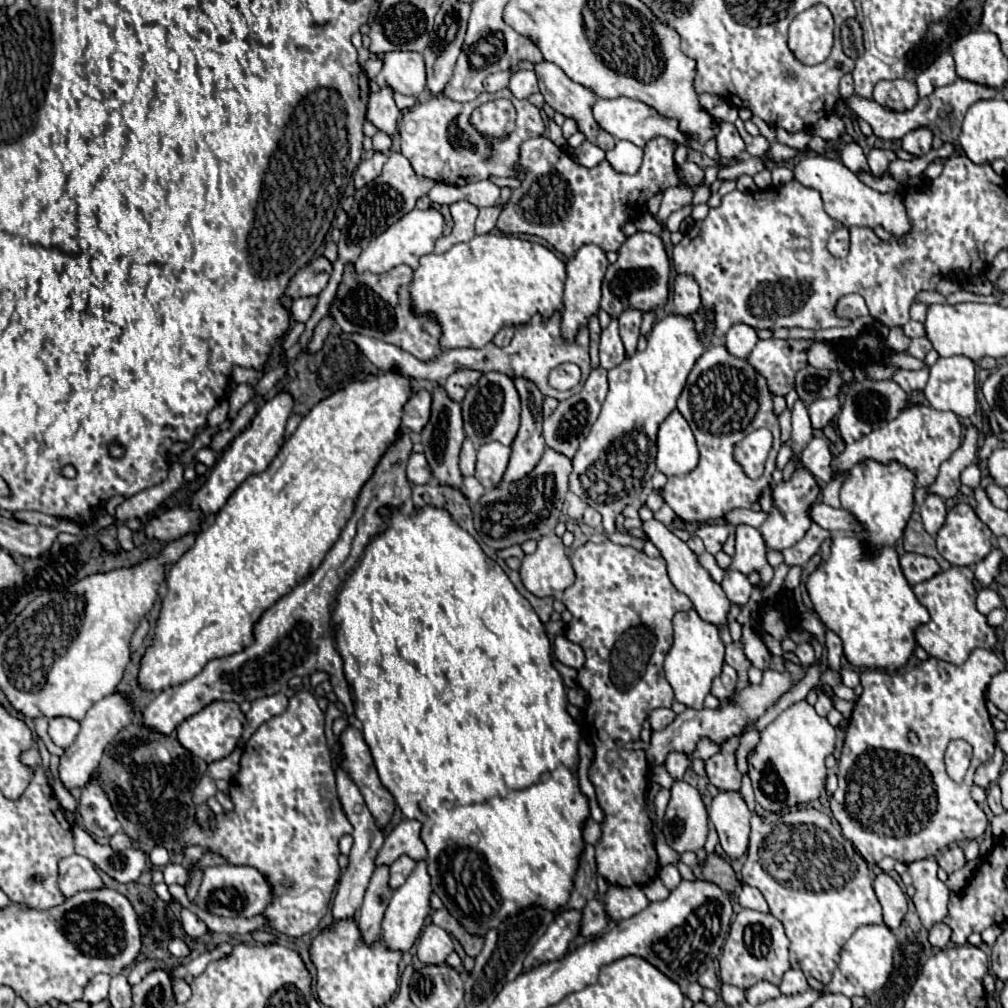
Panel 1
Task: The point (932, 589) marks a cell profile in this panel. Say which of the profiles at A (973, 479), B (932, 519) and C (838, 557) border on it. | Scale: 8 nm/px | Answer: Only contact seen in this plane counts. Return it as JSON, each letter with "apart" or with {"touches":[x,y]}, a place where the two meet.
{"A":"apart","B":"apart","C":{"touches":[926,609]}}

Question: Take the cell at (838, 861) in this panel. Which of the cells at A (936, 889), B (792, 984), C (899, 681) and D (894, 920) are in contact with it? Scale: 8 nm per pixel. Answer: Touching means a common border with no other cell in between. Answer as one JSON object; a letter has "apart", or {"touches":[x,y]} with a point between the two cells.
{"A":"apart","B":{"touches":[800,971]},"C":{"touches":[849,840]},"D":{"touches":[881,906]}}

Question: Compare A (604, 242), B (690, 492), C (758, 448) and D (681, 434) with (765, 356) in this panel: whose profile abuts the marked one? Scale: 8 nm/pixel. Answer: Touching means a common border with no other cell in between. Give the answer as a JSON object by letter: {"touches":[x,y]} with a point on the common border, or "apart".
{"A":"apart","B":{"touches":[760,375]},"C":"apart","D":"apart"}

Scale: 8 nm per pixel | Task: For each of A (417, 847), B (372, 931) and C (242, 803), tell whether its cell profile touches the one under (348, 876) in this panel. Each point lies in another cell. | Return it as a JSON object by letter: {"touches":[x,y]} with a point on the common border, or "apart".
{"A":{"touches":[379,849]},"B":{"touches":[364,893]},"C":{"touches":[341,805]}}

